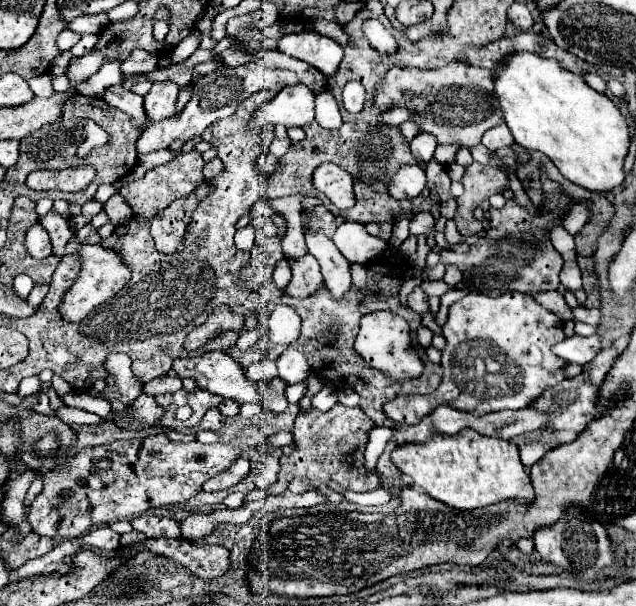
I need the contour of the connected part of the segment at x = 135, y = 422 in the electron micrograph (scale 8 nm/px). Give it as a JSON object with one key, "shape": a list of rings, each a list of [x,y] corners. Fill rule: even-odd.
{"shape":[[[142,393],[130,405],[128,415],[118,417],[116,423],[122,427],[128,427],[128,429],[146,429],[146,427],[156,425],[156,419],[160,419],[160,417],[162,417],[162,407],[154,401],[154,397],[148,397]]]}

